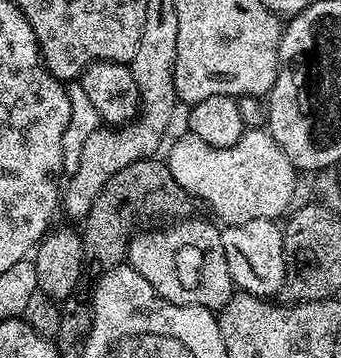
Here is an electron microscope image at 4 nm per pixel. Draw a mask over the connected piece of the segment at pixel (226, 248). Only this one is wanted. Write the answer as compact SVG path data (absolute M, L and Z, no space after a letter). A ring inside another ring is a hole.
M252 219L226 226L221 233L223 253L227 253L227 269L233 278L234 288L248 295L273 297L285 286L285 232L280 222L272 219Z

